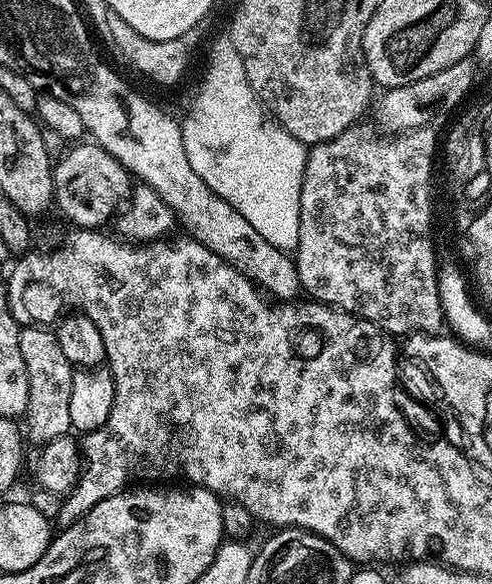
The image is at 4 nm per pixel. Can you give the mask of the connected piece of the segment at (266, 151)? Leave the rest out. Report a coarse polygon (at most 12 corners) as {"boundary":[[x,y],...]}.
{"boundary":[[229,37],[180,125],[192,172],[293,251],[308,147]]}

